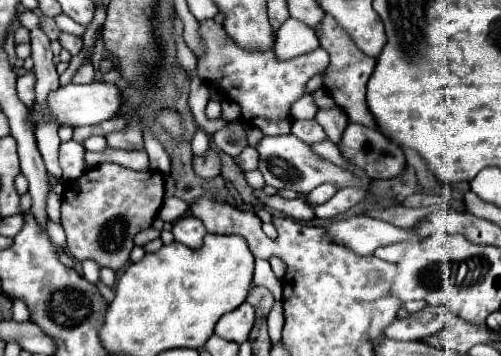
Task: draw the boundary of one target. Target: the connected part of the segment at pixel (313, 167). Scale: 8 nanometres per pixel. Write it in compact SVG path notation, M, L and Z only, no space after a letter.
M294 134L264 136L262 142L256 146L256 150L260 154L258 170L262 172L266 184L274 186L276 190L288 188L288 190L294 190L298 194L310 194L316 186L320 186L324 182L332 182L336 188L364 188L364 190L370 190L368 182L364 182L362 178L358 178L354 172L350 172L346 168L332 166L332 162L314 154L312 148L306 142L298 140Z

